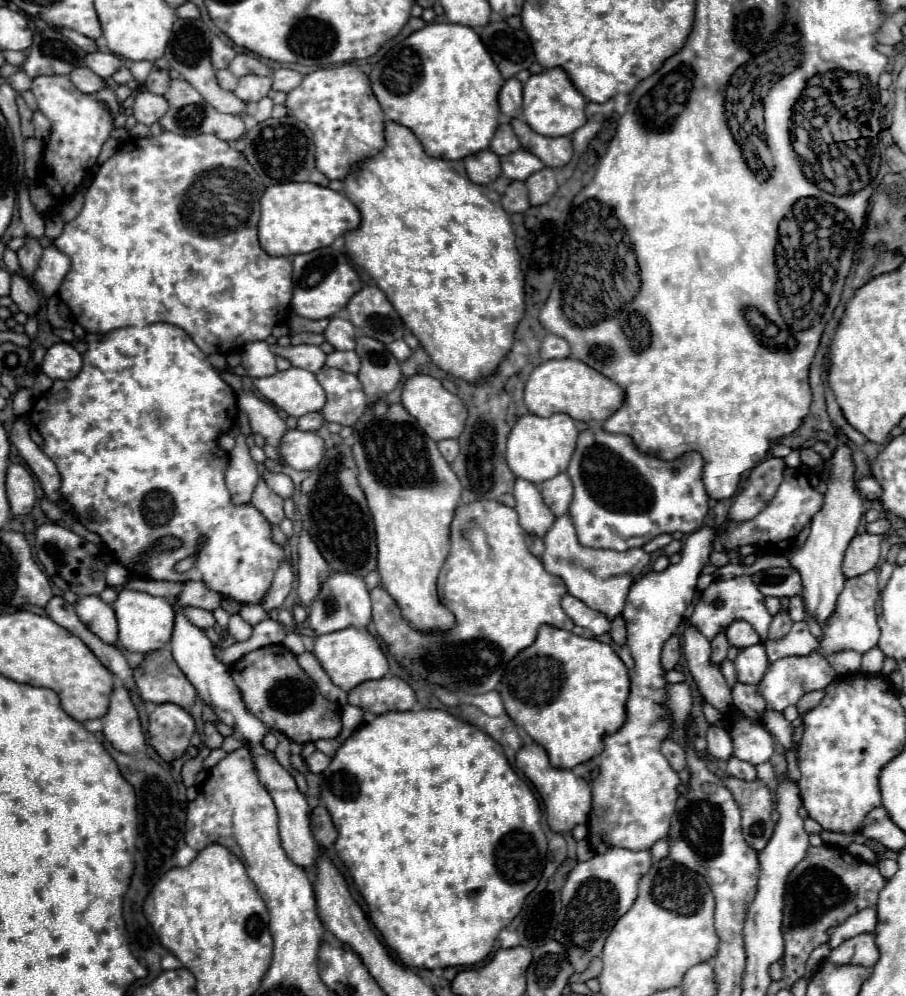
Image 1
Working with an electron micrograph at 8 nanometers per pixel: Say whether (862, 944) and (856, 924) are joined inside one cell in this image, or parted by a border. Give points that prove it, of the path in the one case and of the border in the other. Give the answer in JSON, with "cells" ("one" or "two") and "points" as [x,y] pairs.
{"cells":"two","points":[[832,949],[836,949],[841,943],[844,943],[847,939],[853,939],[857,935],[874,934]]}

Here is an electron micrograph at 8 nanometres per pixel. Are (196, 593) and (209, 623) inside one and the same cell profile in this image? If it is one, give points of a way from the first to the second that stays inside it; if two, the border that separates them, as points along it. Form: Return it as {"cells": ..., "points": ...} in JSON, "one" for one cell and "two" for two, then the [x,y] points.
{"cells":"two","points":[[183,609],[187,607],[196,607],[199,609],[206,609],[207,611],[213,612]]}

